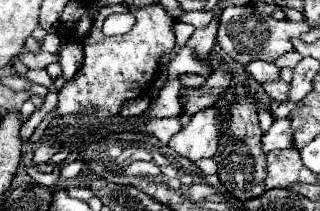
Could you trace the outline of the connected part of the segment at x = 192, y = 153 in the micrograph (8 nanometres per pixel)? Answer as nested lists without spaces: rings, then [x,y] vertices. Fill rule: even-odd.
[[[209,107],[193,115],[191,121],[169,141],[169,147],[173,147],[179,155],[195,163],[199,159],[213,157],[217,151],[217,141],[219,141],[217,111]]]

